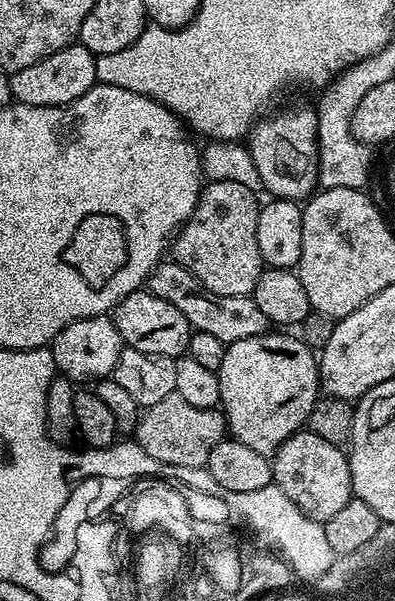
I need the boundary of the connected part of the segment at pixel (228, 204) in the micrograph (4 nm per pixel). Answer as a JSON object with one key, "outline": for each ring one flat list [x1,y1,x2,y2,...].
{"outline":[[218,180,217,182,209,181,207,185,200,191,200,199,194,208,194,212,188,217,187,222,176,231,171,243,170,254,182,268,186,268,192,275,202,284,206,284,206,288,210,288,210,292,218,292,218,296,242,296,243,294,251,295,254,284,258,284,258,276,261,270,265,269,264,262,260,259,258,252,258,212,262,205,257,191,245,188,243,184,234,184,234,180]]}

